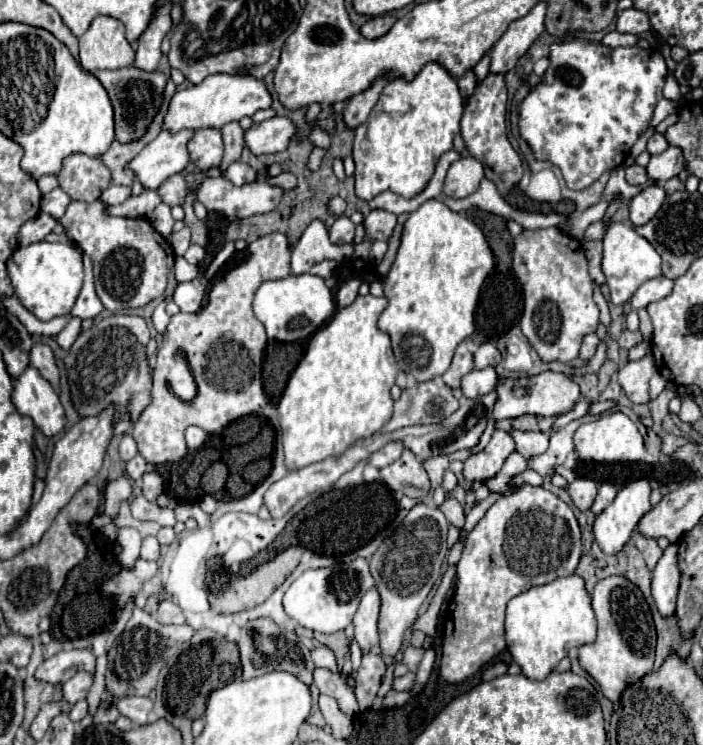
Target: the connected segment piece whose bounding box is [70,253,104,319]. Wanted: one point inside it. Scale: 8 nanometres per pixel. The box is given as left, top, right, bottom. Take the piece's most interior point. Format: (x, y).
(87, 306)

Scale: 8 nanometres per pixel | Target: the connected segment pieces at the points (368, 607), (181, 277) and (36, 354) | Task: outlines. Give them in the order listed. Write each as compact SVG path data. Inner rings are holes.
M378 587L368 589L368 593L360 599L360 607L354 615L354 639L362 647L362 653L370 651L370 647L378 645L378 619L380 619L380 593Z
M176 257L176 281L192 281L196 277L204 275L204 269L198 265L190 265L184 257Z
M36 343L36 345L32 347L32 353L30 353L30 363L40 371L40 375L42 375L54 389L60 387L58 365L56 365L54 353L52 353L52 349L50 349L48 345Z

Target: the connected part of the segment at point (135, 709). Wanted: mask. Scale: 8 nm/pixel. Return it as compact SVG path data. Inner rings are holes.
M122 695L122 697L114 697L116 709L130 717L134 725L146 725L148 723L148 711L152 709L152 701L148 697L132 697L132 695Z

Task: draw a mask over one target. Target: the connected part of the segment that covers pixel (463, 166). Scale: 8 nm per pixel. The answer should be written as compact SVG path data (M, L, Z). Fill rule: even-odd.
M460 157L448 169L446 183L444 183L444 193L452 199L468 197L480 187L482 179L484 179L482 163L474 157Z

